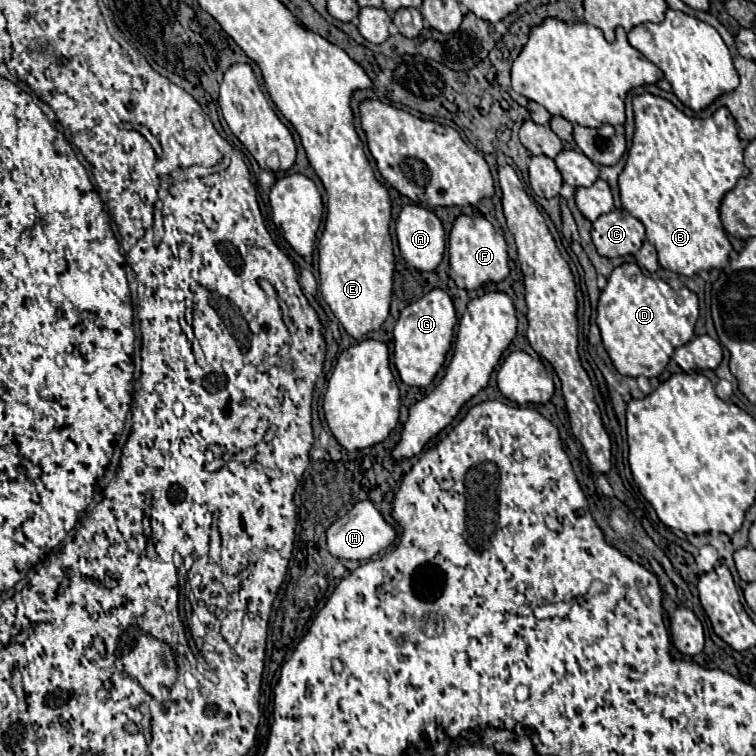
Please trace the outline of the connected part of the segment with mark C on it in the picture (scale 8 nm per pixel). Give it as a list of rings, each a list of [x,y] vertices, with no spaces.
[[[611,210],[593,222],[591,238],[605,258],[637,254],[645,242],[645,226],[627,210]]]

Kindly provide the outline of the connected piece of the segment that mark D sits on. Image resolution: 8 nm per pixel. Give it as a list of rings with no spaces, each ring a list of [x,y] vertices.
[[[621,264],[611,272],[611,276],[607,278],[607,286],[599,296],[599,306],[597,306],[597,326],[601,330],[605,350],[611,356],[617,372],[631,378],[661,376],[673,352],[685,346],[693,338],[693,328],[697,318],[699,318],[697,294],[693,294],[687,288],[673,290],[667,282],[653,280],[653,276],[641,272],[637,264]]]

